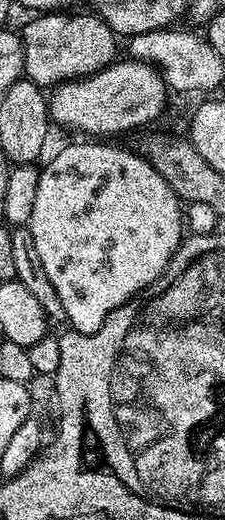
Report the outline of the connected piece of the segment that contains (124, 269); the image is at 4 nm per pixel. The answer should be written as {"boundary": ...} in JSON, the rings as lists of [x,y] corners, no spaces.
{"boundary":[[[86,142],[90,144],[70,144],[62,148],[46,165],[40,168],[40,187],[36,189],[36,202],[32,209],[32,218],[28,225],[28,231],[35,243],[36,254],[39,255],[40,263],[48,274],[52,286],[56,288],[57,297],[64,306],[64,314],[69,327],[75,332],[92,334],[104,326],[104,318],[112,314],[124,302],[128,302],[134,296],[145,293],[148,285],[161,280],[168,262],[176,254],[176,250],[184,239],[184,208],[178,199],[178,195],[168,186],[168,182],[161,176],[143,156],[137,151],[126,148],[117,148],[114,142]]]}

